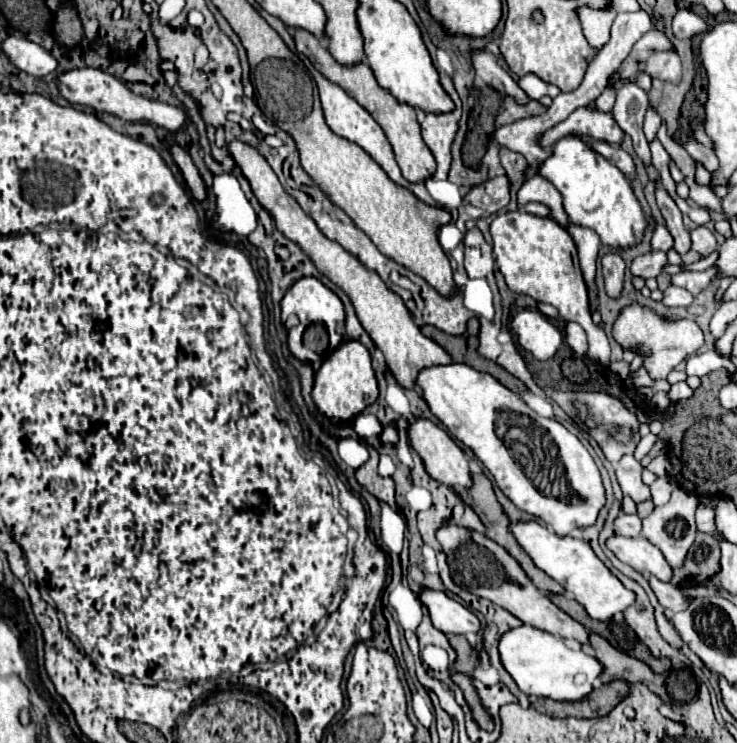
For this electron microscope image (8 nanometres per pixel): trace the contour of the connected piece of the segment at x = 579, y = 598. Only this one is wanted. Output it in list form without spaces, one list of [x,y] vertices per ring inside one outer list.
[[[534,520],[510,522],[510,532],[524,548],[524,552],[532,558],[532,562],[550,578],[560,582],[564,590],[572,594],[574,600],[588,612],[590,618],[610,620],[614,614],[622,612],[634,602],[634,592],[626,590],[622,582],[598,560],[598,556],[592,552],[588,542],[572,536],[558,536],[556,532]]]

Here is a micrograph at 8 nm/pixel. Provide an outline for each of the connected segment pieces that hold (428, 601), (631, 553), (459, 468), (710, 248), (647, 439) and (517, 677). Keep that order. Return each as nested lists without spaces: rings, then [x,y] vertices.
[[[424,588],[420,592],[420,602],[428,608],[432,626],[438,628],[442,634],[476,634],[480,628],[480,620],[464,608],[460,602],[448,598],[444,592]]]
[[[614,534],[606,540],[606,546],[616,554],[618,560],[630,564],[638,572],[654,574],[662,582],[670,580],[672,576],[672,570],[664,560],[662,552],[646,538],[626,538],[626,536]]]
[[[416,418],[414,422],[408,424],[408,438],[410,438],[410,444],[412,448],[418,452],[418,456],[422,458],[424,466],[426,466],[426,472],[442,482],[444,486],[450,486],[450,488],[468,488],[472,486],[472,476],[470,476],[470,468],[468,468],[468,460],[464,456],[464,452],[456,446],[456,442],[448,436],[446,430],[442,430],[440,426],[436,426],[432,420],[428,418]]]
[[[698,226],[690,230],[690,238],[692,238],[692,250],[696,250],[702,256],[708,256],[716,250],[716,238],[706,226]]]
[[[644,436],[640,442],[638,442],[638,448],[634,450],[634,458],[640,462],[648,452],[650,452],[650,448],[654,446],[654,442],[656,442],[658,438],[656,436]]]
[[[526,624],[504,632],[498,644],[498,652],[506,672],[528,696],[576,702],[592,692],[592,682],[602,670],[600,662],[594,656],[586,654],[584,650],[570,650],[564,646],[562,638],[556,638],[548,632],[536,630]]]

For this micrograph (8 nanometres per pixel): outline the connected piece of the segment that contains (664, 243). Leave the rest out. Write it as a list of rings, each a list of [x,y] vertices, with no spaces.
[[[658,226],[656,230],[654,230],[654,236],[652,236],[652,240],[650,240],[650,246],[652,246],[652,250],[656,252],[656,250],[668,250],[668,248],[672,248],[672,236],[670,236],[670,232],[668,232],[668,228],[666,226]]]

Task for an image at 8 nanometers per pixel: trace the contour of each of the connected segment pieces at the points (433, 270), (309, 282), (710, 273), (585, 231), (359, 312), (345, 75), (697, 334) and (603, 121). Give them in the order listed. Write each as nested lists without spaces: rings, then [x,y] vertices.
[[[314,102],[310,116],[294,124],[290,136],[298,148],[302,168],[328,194],[328,198],[338,204],[352,222],[366,232],[366,236],[370,236],[382,254],[422,276],[442,296],[452,292],[452,266],[436,236],[438,228],[450,222],[450,212],[446,212],[446,208],[424,204],[408,188],[392,182],[386,172],[358,148],[358,144],[350,144],[350,140],[334,134],[324,122],[320,102]]]
[[[300,278],[296,284],[292,284],[292,288],[284,294],[282,302],[282,324],[286,324],[290,318],[296,318],[294,326],[284,326],[286,332],[288,332],[288,348],[290,348],[290,354],[294,354],[294,338],[298,338],[310,324],[324,324],[328,336],[330,336],[330,352],[334,352],[334,348],[338,348],[338,344],[342,344],[342,334],[336,330],[338,324],[344,322],[344,306],[340,302],[340,298],[330,290],[326,288],[318,278]]]
[[[708,268],[708,270],[704,270],[704,272],[678,272],[676,276],[672,276],[672,284],[674,286],[682,286],[682,288],[686,288],[688,292],[692,292],[692,294],[698,294],[700,290],[704,290],[714,278],[718,276],[718,272],[716,272],[716,268]]]
[[[568,224],[566,228],[578,248],[578,258],[580,258],[580,268],[582,274],[586,278],[586,282],[590,284],[590,298],[592,304],[598,302],[596,298],[596,284],[594,284],[594,274],[596,274],[596,256],[598,256],[598,248],[600,248],[600,238],[594,230],[590,228],[582,228],[578,224]]]
[[[232,140],[228,144],[228,152],[234,158],[236,166],[242,170],[244,178],[250,182],[250,188],[252,188],[254,196],[258,198],[258,202],[272,214],[272,218],[276,222],[276,228],[288,240],[292,240],[300,246],[304,256],[308,256],[314,262],[314,266],[318,268],[320,274],[324,274],[328,280],[332,280],[338,288],[342,288],[348,294],[348,298],[352,300],[352,304],[356,308],[356,316],[358,316],[360,324],[364,326],[364,330],[368,332],[372,342],[380,348],[380,352],[384,354],[386,364],[388,364],[390,372],[394,374],[394,378],[400,386],[414,388],[416,376],[422,368],[452,362],[452,358],[434,340],[426,338],[420,332],[420,328],[412,322],[412,316],[406,310],[402,298],[398,294],[390,292],[376,272],[366,270],[340,244],[336,244],[336,242],[332,242],[332,240],[328,240],[326,236],[320,234],[314,220],[302,212],[302,208],[296,204],[296,200],[290,194],[286,194],[286,190],[282,190],[282,184],[280,184],[278,176],[268,166],[264,156],[260,156],[256,152],[256,148],[252,148],[252,146],[248,146],[240,140]]]
[[[296,28],[294,42],[296,42],[296,50],[300,54],[304,54],[312,62],[312,66],[318,72],[322,72],[322,76],[326,76],[330,82],[344,88],[382,126],[382,130],[386,132],[386,136],[388,136],[388,140],[392,144],[392,150],[396,154],[396,162],[398,162],[398,166],[402,170],[402,176],[408,182],[424,182],[428,176],[434,174],[436,162],[434,162],[434,156],[432,156],[430,148],[422,140],[420,124],[416,120],[414,108],[406,108],[406,104],[398,104],[398,100],[394,100],[394,96],[390,96],[390,92],[386,92],[386,88],[378,88],[378,82],[374,80],[374,74],[372,74],[372,70],[370,70],[370,66],[366,62],[358,62],[358,64],[352,64],[352,66],[338,64],[332,58],[332,54],[322,46],[322,42],[314,34],[310,34],[310,32],[302,30],[302,28]]]
[[[638,304],[628,306],[628,308],[622,310],[622,314],[618,316],[618,320],[614,324],[614,338],[624,348],[640,344],[640,352],[642,352],[642,346],[648,346],[650,356],[644,360],[644,366],[646,366],[652,380],[666,378],[670,374],[670,370],[674,370],[684,358],[698,352],[698,348],[704,342],[702,330],[692,320],[666,322],[656,312],[652,312],[650,308],[644,308],[644,306],[638,306]]]
[[[578,108],[566,120],[562,120],[560,124],[546,130],[538,138],[538,144],[542,144],[542,148],[550,148],[552,142],[556,142],[558,138],[568,136],[568,134],[582,134],[592,140],[604,140],[608,144],[620,144],[620,140],[624,136],[620,126],[614,122],[612,114],[592,112],[590,108]]]

